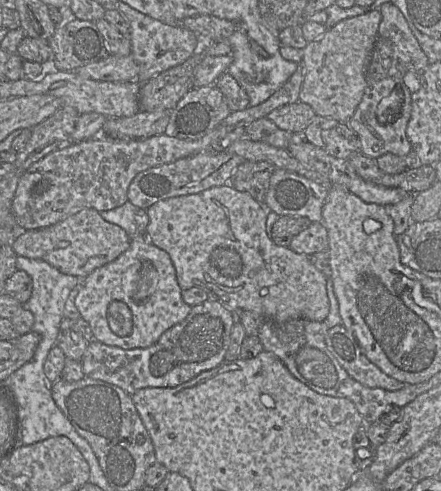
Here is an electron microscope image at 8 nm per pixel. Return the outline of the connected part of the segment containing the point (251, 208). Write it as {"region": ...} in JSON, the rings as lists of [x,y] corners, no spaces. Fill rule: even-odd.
{"region":[[[227,183],[196,194],[160,200],[146,211],[149,224],[144,237],[169,254],[182,290],[202,287],[207,290],[209,299],[218,301],[231,312],[249,310],[263,319],[277,322],[293,319],[321,322],[327,318],[330,310],[327,277],[313,265],[309,255],[272,241],[266,232],[268,209],[247,192],[238,191]]]}

